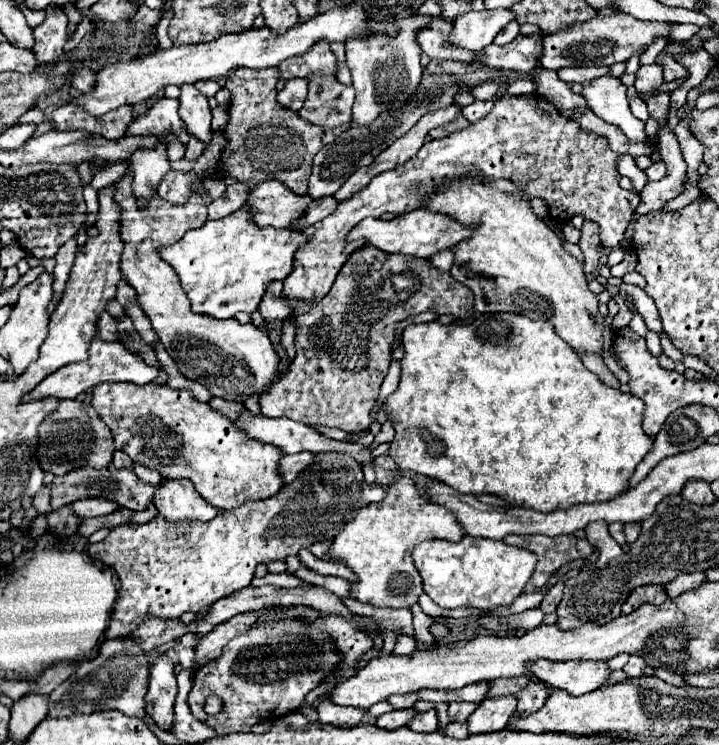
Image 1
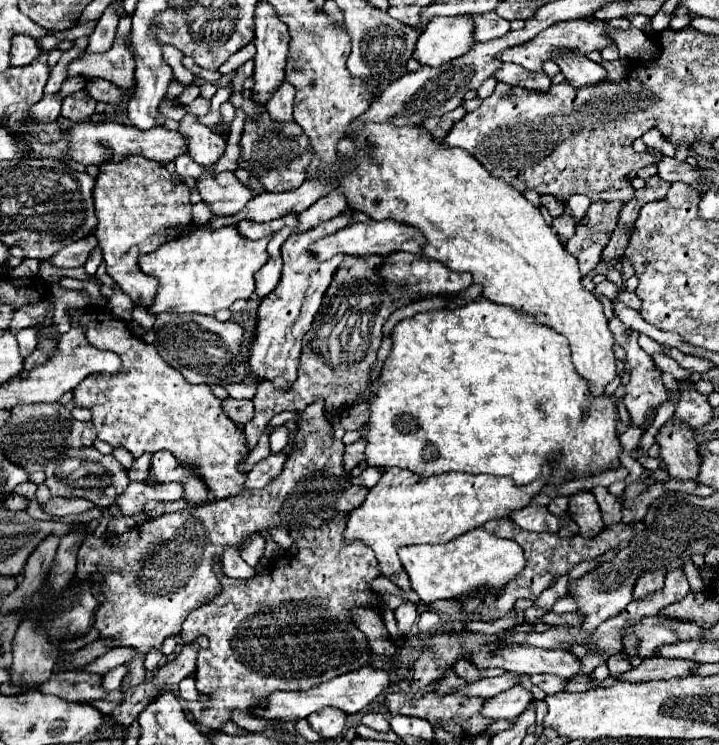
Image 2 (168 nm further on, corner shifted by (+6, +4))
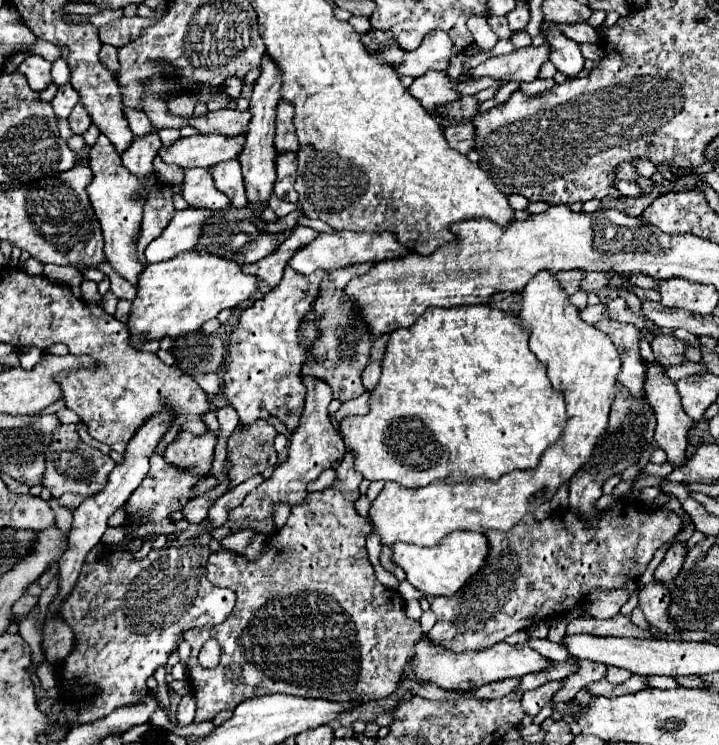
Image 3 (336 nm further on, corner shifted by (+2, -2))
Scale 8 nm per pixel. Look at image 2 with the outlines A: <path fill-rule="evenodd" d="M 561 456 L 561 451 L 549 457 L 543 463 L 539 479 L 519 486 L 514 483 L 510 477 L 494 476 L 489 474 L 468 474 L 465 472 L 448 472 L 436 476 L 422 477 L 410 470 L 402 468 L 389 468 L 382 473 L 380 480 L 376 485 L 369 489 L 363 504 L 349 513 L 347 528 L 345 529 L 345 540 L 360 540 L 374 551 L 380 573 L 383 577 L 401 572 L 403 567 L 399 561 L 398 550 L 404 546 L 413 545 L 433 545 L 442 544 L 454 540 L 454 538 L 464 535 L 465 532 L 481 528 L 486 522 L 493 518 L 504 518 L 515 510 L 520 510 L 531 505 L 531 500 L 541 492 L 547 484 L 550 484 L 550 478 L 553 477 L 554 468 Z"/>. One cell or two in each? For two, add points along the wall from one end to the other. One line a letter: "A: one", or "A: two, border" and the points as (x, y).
A: one

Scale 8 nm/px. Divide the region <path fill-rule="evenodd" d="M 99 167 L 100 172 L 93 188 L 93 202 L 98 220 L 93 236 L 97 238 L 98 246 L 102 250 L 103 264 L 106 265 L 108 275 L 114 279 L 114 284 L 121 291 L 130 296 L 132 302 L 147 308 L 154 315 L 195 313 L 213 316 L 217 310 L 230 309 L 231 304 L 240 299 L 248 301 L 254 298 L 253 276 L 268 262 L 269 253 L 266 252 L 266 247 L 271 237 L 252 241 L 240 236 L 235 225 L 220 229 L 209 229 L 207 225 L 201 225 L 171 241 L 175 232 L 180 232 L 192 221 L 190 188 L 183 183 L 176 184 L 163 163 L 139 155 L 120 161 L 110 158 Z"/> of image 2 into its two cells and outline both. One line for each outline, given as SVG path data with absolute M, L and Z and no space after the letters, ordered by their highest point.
M133 155L120 161L110 158L99 167L100 172L93 188L93 202L98 220L93 236L97 238L98 246L102 250L103 264L106 265L108 275L114 279L114 284L128 294L132 302L148 309L154 301L157 279L142 272L137 259L140 255L157 250L170 241L175 232L180 232L191 223L191 190L186 184L176 184L163 163L148 160L143 156Z
M201 225L149 254L140 255L137 259L140 270L157 279L154 301L148 312L213 316L217 310L230 309L231 304L240 299L254 298L253 276L268 262L266 247L269 240L271 237L254 241L243 238L235 225L220 229Z

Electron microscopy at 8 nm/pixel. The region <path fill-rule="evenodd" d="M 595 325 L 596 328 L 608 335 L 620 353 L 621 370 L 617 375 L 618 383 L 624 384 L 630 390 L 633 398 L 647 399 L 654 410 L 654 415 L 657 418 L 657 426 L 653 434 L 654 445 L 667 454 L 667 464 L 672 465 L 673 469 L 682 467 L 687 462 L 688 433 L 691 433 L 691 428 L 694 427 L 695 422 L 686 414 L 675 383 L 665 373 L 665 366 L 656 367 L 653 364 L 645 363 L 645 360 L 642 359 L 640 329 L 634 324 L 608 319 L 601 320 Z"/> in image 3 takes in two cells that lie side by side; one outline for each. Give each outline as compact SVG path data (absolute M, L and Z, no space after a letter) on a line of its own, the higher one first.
M601 320L596 328L605 332L620 353L621 370L617 375L618 383L624 384L633 398L645 399L647 363L640 353L640 329L634 324L618 320Z
M647 364L644 390L645 399L654 410L654 415L657 418L657 426L653 434L654 445L667 454L667 464L672 465L673 469L682 467L687 462L688 433L691 433L695 422L686 414L675 383L665 373L665 366L656 367L653 364Z

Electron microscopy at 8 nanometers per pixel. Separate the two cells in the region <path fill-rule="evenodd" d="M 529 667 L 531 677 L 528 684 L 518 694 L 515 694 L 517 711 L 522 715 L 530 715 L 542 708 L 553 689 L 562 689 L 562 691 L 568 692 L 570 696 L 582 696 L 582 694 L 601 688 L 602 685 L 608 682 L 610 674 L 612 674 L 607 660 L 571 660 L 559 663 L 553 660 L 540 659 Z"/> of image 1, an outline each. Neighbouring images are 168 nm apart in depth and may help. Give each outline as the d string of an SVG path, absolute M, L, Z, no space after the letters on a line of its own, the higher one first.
M540 659L529 667L530 674L537 676L552 690L562 689L576 697L601 688L612 674L607 660L571 660L559 663Z
M531 675L525 688L515 694L518 713L530 715L536 712L546 703L551 691L551 687L548 687L546 683L542 683L542 680L538 679L537 676Z

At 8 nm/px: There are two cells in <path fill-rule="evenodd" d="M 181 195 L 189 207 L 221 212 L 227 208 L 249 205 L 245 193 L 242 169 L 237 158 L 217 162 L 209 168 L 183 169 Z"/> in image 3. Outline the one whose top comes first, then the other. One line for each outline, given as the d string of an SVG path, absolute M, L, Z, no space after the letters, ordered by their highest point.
M237 158L217 162L209 167L216 189L230 198L231 207L249 205L245 193L242 169Z
M209 168L183 169L181 195L189 207L221 212L231 208L230 198L216 189Z

